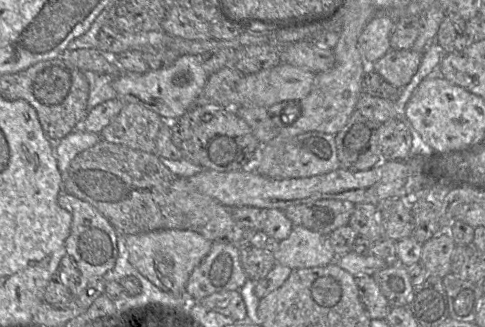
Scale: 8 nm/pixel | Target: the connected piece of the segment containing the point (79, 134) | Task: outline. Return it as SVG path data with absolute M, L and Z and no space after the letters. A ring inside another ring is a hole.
M82 127L63 137L56 149L57 166L61 174L67 172L76 155L92 147L101 139L99 134L88 132Z

